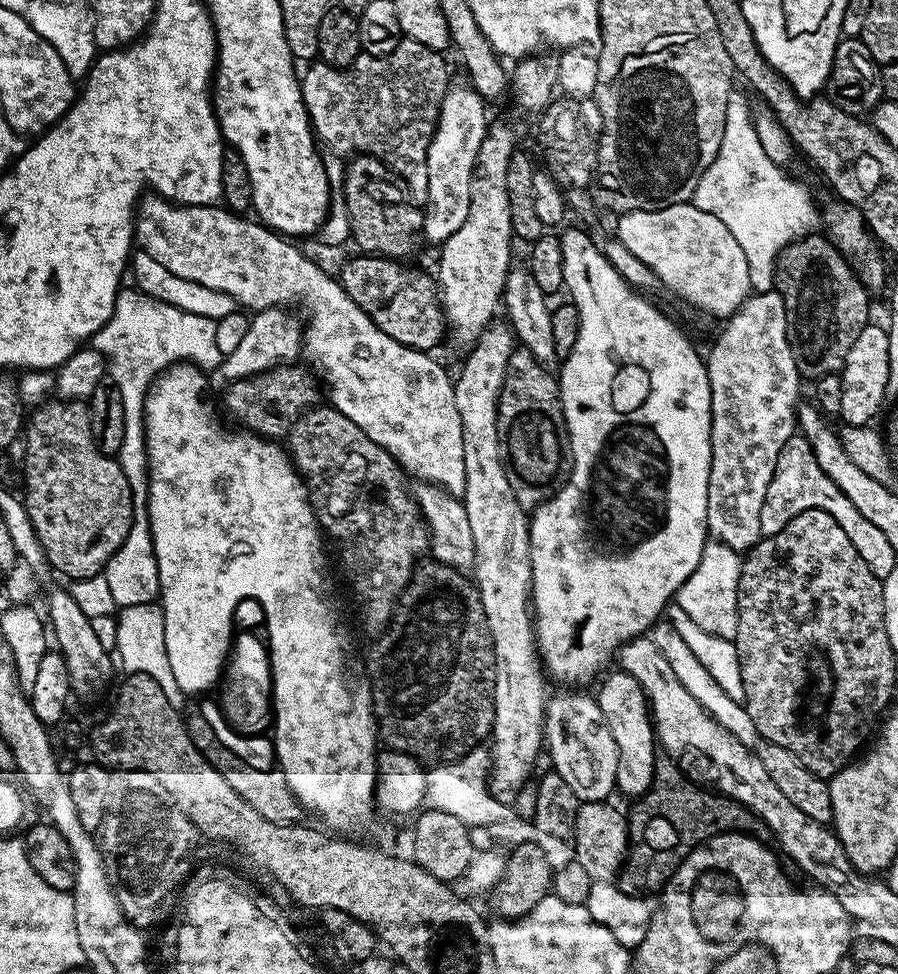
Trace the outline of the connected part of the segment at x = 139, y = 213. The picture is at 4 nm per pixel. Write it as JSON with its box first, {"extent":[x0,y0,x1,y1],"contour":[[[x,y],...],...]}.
{"extent":[134,194,466,497],"contour":[[[159,194],[151,195],[145,195],[136,209],[136,234],[134,240],[139,251],[150,254],[150,258],[156,259],[157,262],[162,262],[162,266],[166,266],[166,270],[170,270],[170,274],[178,274],[178,278],[186,278],[190,282],[198,282],[212,290],[230,294],[245,309],[279,308],[281,306],[293,306],[292,304],[301,304],[302,307],[308,308],[308,324],[306,320],[306,327],[302,332],[302,356],[303,359],[309,360],[307,363],[317,373],[324,372],[328,376],[328,392],[332,395],[332,400],[330,400],[331,407],[336,408],[342,414],[346,414],[346,418],[350,418],[350,422],[354,422],[354,426],[358,426],[378,446],[382,446],[387,450],[400,463],[400,467],[404,469],[405,473],[411,474],[413,477],[415,477],[414,475],[418,476],[416,478],[419,481],[445,488],[452,496],[463,497],[466,490],[466,462],[464,461],[464,447],[462,446],[462,414],[458,414],[458,402],[454,402],[456,385],[453,377],[451,375],[448,377],[447,370],[438,361],[431,360],[433,357],[427,352],[419,352],[413,348],[402,346],[402,342],[396,342],[394,338],[390,338],[390,334],[378,330],[378,326],[361,310],[358,302],[354,302],[354,298],[350,298],[346,294],[346,290],[341,286],[339,279],[332,277],[331,280],[310,257],[303,256],[292,245],[295,243],[291,239],[281,236],[280,233],[274,232],[270,228],[265,228],[263,224],[255,219],[252,219],[253,221],[244,220],[248,218],[224,206],[177,204],[173,201],[165,200]]]}

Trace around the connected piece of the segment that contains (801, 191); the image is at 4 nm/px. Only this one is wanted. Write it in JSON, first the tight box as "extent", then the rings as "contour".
{"extent":[691,90,822,292],"contour":[[[740,90],[733,91],[726,106],[726,130],[718,158],[702,174],[691,203],[698,210],[706,210],[706,214],[714,214],[734,234],[750,266],[752,292],[773,291],[776,256],[790,242],[813,235],[822,224],[822,212],[819,207],[816,209],[811,190],[791,180],[784,171],[762,150],[747,98]]]}

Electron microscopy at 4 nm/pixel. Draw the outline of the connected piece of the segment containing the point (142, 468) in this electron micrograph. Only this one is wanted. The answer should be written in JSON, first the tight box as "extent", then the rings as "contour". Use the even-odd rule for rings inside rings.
{"extent":[90,287,222,607],"contour":[[[121,287],[116,293],[114,310],[90,341],[91,347],[106,357],[106,368],[111,383],[122,394],[122,410],[125,411],[126,431],[116,459],[131,484],[132,524],[122,546],[107,560],[103,574],[112,592],[116,607],[153,603],[160,592],[160,575],[153,540],[149,528],[148,512],[148,450],[144,430],[144,399],[148,389],[162,372],[174,364],[187,362],[201,370],[219,369],[222,357],[215,341],[216,321],[202,314],[190,314],[164,300],[147,296],[135,287]]]}

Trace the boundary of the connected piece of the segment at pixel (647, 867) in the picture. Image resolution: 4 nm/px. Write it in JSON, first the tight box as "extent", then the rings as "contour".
{"extent":[614,754,773,897],"contour":[[[667,754],[657,755],[650,786],[643,796],[633,803],[636,805],[632,808],[632,816],[630,812],[627,817],[630,843],[614,883],[617,888],[631,896],[647,897],[649,895],[648,892],[659,893],[664,885],[667,884],[669,878],[676,873],[680,863],[694,849],[699,848],[705,840],[711,840],[712,837],[721,835],[722,830],[739,829],[741,833],[751,834],[761,842],[768,842],[773,839],[771,830],[746,805],[740,804],[736,800],[730,800],[727,796],[717,794],[715,791],[712,791],[712,793],[707,792],[704,788],[699,788],[694,781],[687,780],[684,777],[683,770],[676,764],[679,763]]]}

